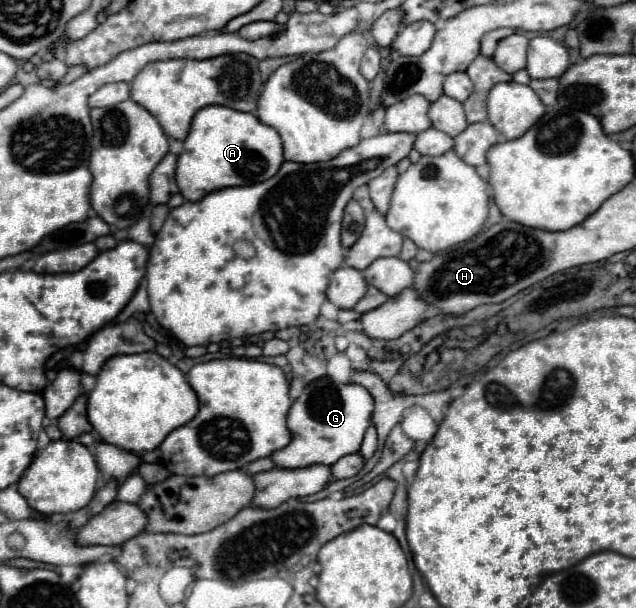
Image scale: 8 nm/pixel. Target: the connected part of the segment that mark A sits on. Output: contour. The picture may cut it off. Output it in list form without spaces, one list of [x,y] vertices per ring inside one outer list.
[[[205,106],[193,118],[177,160],[177,186],[185,200],[201,200],[209,192],[265,182],[277,174],[283,158],[281,138],[275,128],[259,122],[255,114],[237,112],[225,106]]]

